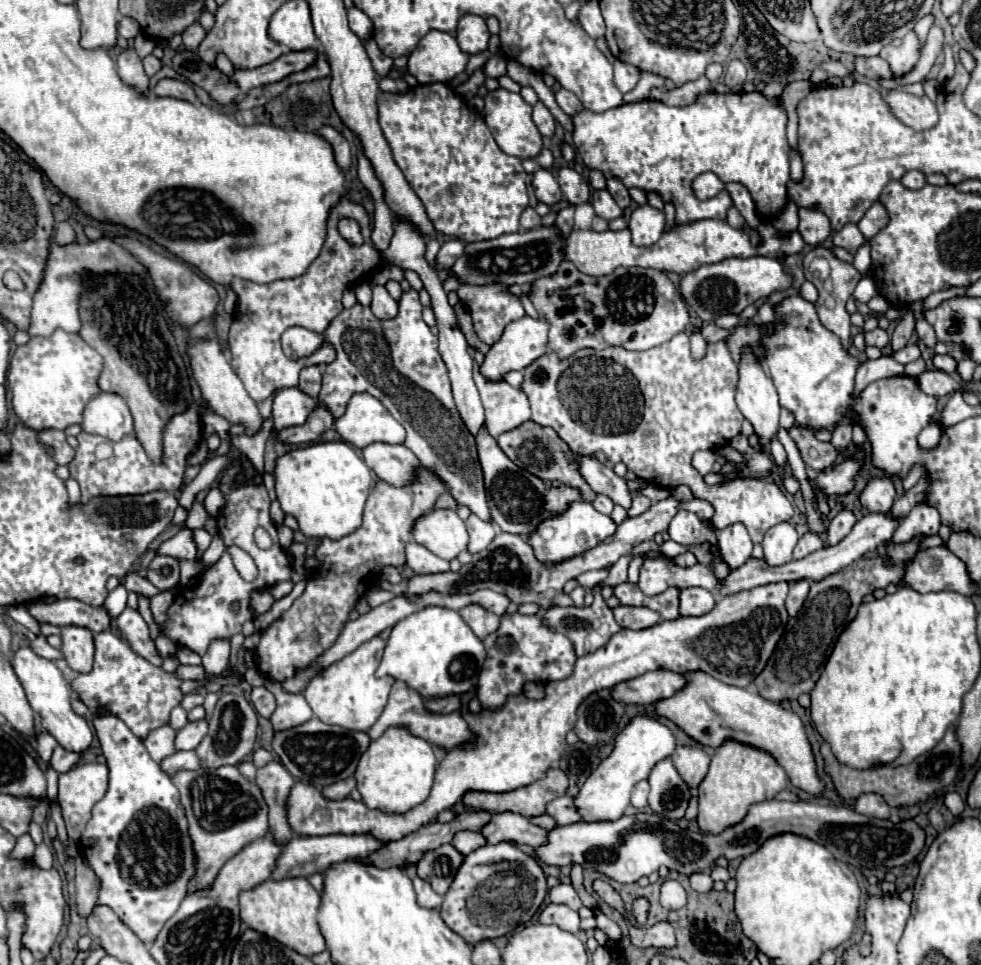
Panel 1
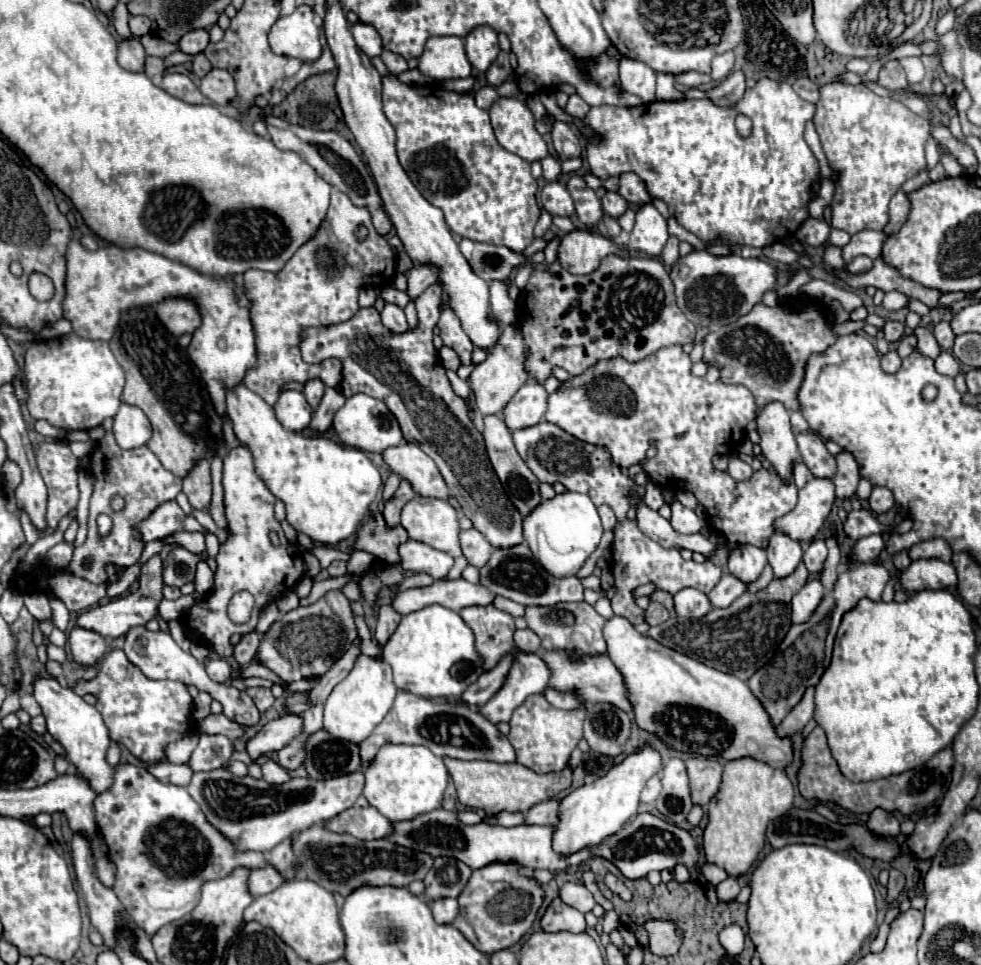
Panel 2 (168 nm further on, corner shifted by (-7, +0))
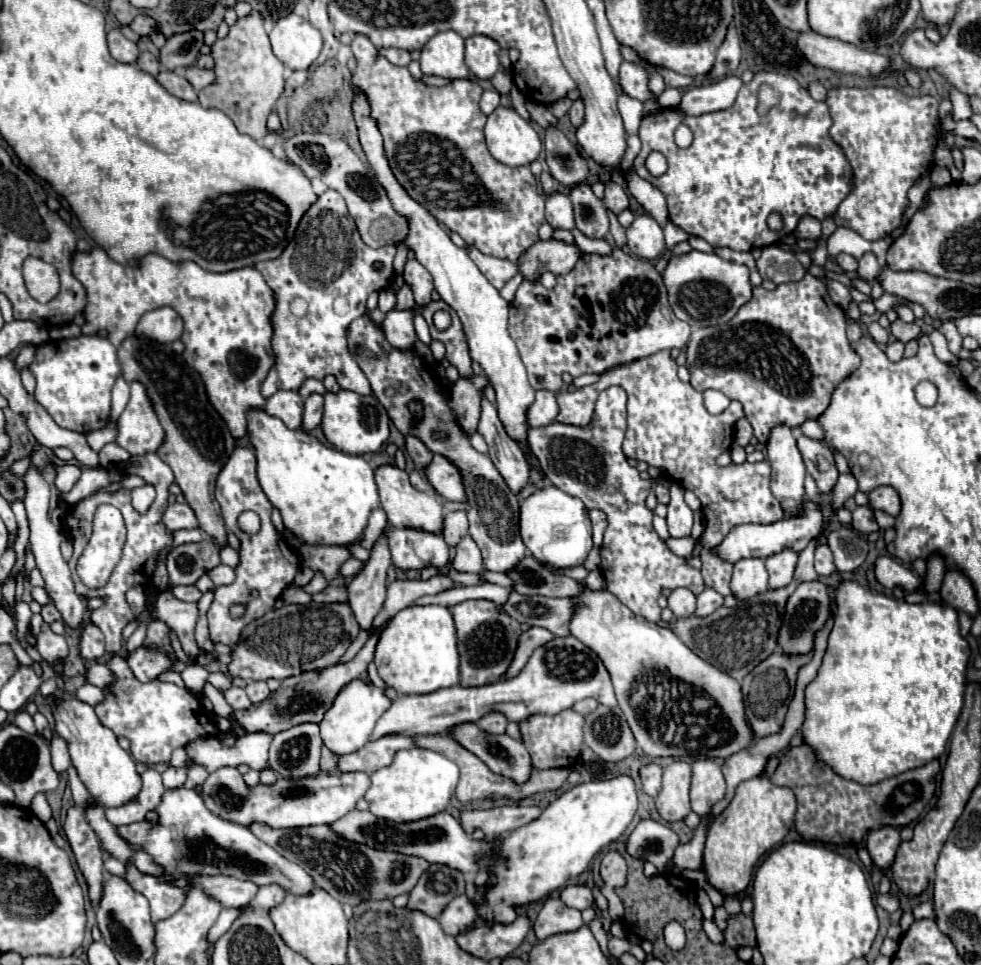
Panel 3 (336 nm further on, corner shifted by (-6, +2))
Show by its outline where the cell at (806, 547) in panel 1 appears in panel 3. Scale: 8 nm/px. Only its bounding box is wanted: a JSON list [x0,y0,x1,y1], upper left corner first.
[816,544,836,576]

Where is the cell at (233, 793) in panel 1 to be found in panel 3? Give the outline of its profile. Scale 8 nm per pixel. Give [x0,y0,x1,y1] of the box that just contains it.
[204,768,370,828]

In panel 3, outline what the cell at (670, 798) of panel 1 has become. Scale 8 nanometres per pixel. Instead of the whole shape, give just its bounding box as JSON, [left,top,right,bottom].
[656,760,690,822]

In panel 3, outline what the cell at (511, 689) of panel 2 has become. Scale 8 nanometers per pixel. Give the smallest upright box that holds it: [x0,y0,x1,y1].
[478,712,508,734]

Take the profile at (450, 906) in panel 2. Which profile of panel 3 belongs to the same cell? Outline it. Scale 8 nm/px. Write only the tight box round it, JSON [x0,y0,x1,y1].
[438,896,478,936]

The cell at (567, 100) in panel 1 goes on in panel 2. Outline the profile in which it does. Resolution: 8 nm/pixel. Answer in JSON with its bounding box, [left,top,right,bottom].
[565,94,589,120]

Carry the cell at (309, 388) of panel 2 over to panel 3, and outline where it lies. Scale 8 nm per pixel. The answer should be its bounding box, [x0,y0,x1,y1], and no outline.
[302,394,324,432]

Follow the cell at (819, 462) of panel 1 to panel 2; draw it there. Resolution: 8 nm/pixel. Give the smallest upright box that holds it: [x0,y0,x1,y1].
[797,432,837,478]

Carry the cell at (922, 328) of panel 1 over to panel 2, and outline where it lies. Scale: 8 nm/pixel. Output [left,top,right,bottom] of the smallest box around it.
[933,322,955,352]

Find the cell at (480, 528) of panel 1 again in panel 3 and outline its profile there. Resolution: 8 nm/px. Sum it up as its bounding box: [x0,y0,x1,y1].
[452,536,482,572]

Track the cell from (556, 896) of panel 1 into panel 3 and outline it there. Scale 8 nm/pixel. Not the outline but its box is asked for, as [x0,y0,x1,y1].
[560,886,594,910]

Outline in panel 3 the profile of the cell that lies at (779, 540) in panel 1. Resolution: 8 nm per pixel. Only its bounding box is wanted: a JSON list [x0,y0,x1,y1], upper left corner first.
[764,550,798,590]

